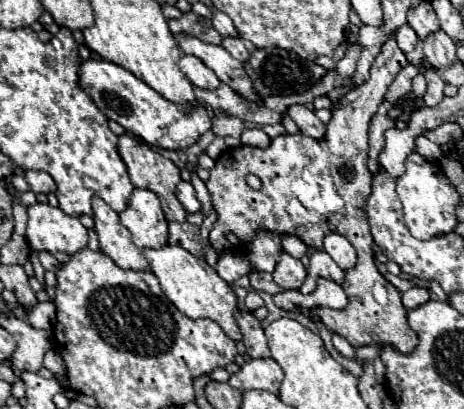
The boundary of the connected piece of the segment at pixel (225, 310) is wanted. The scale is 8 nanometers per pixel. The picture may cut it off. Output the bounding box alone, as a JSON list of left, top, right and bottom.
[142,245,242,341]

